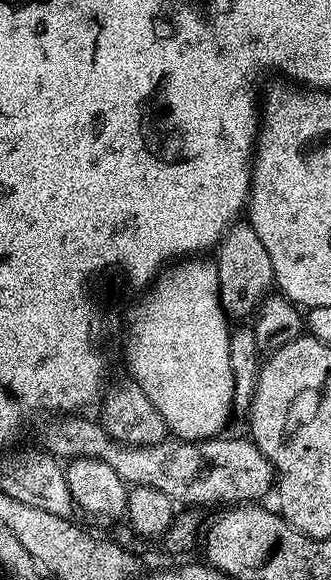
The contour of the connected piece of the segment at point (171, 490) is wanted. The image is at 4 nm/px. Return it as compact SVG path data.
M55 415L47 419L39 437L43 444L40 446L64 462L79 457L101 459L101 463L109 463L128 486L156 489L183 507L255 503L272 492L277 480L275 468L250 439L242 441L239 437L220 435L209 441L168 439L156 445L123 445L109 436L98 420L91 418L90 421L83 416L87 415Z

